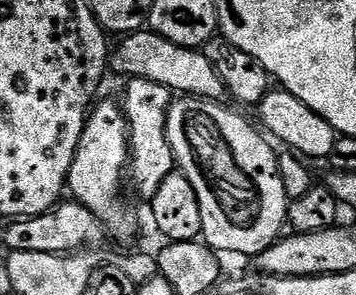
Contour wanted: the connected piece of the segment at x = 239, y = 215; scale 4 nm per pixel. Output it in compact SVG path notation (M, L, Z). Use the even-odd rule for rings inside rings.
M175 98L170 104L166 126L168 145L174 154L177 170L186 175L188 181L192 181L192 189L196 189L202 218L201 238L206 246L219 253L235 251L238 255L256 257L277 243L286 227L288 200L284 193L284 181L280 181L278 155L270 148L271 140L244 116L222 106L226 105L213 99Z

